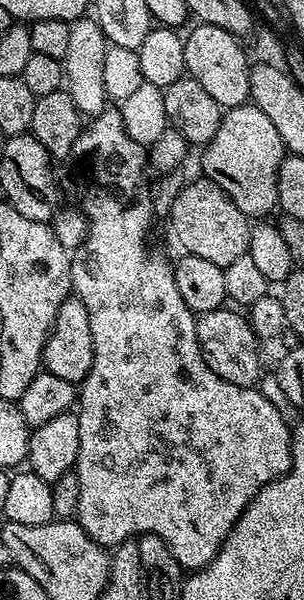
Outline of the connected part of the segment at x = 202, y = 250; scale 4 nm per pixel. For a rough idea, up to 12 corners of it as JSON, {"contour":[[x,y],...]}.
{"contour":[[218,184],[178,192],[170,217],[185,254],[226,267],[252,226]]}

